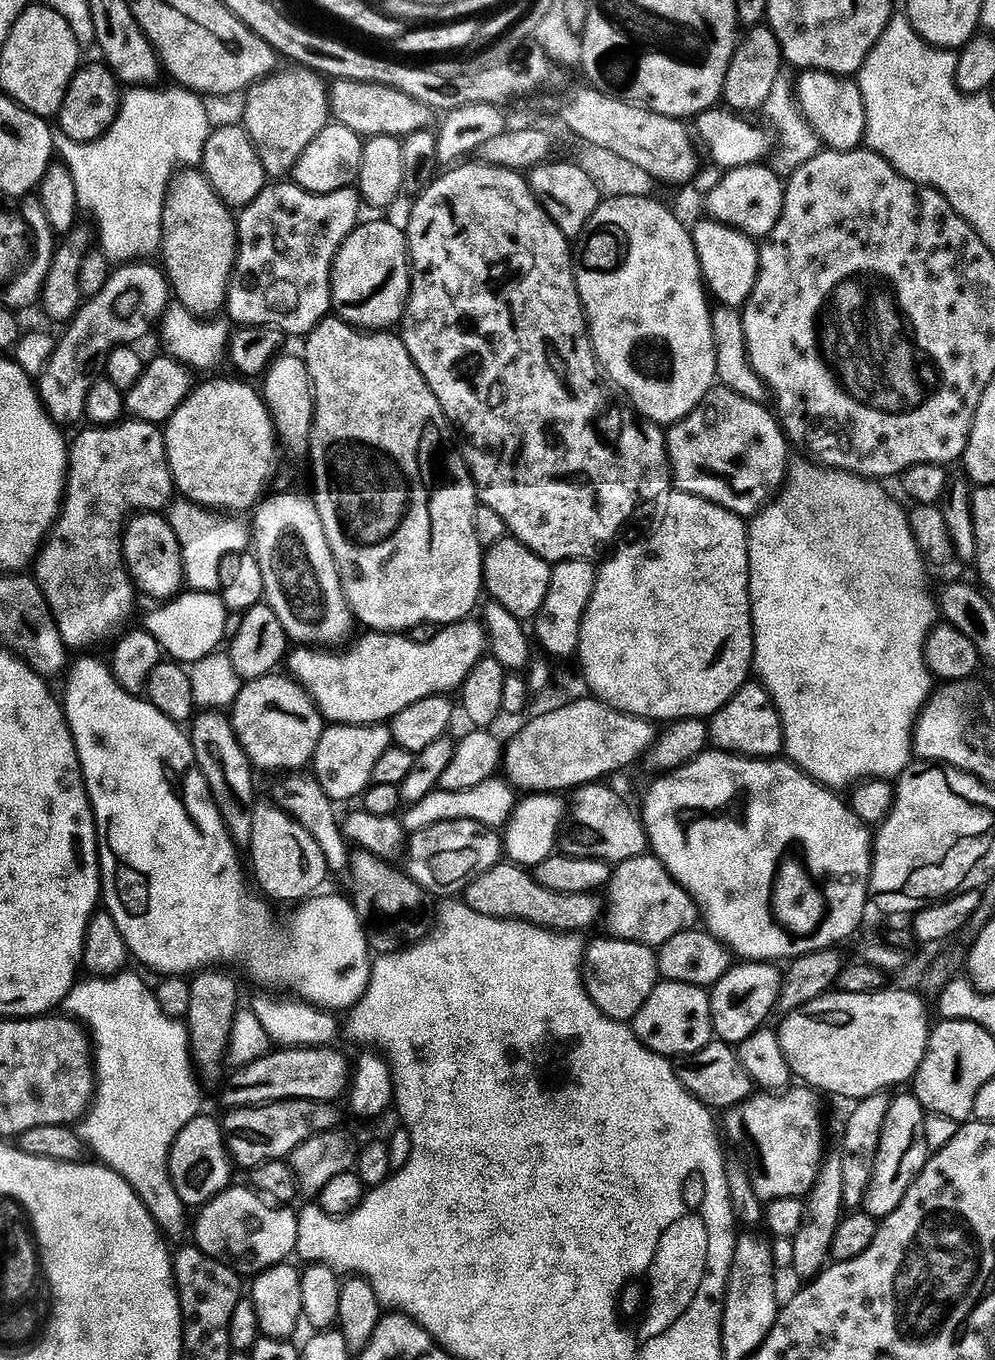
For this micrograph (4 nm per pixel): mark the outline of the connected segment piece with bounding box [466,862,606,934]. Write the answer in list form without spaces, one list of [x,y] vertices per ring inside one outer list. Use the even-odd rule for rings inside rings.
[[[511,862],[495,864],[482,878],[478,878],[468,887],[466,902],[478,914],[486,914],[499,920],[526,920],[539,928],[548,928],[551,932],[571,932],[584,934],[587,928],[596,924],[596,919],[603,917],[606,904],[599,895],[558,894],[546,890],[536,881],[535,875],[527,867]]]

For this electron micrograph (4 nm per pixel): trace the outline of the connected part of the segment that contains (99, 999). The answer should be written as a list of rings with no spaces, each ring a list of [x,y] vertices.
[[[132,970],[119,972],[117,976],[105,976],[103,978],[84,978],[72,985],[72,989],[68,991],[68,997],[64,999],[62,1005],[63,1011],[67,1013],[71,1019],[79,1022],[90,1033],[92,1047],[94,1049],[94,1071],[96,1074],[96,1094],[92,1098],[92,1107],[88,1113],[84,1115],[83,1120],[79,1121],[78,1131],[81,1140],[84,1141],[84,1147],[89,1153],[92,1152],[99,1163],[112,1168],[120,1175],[123,1180],[132,1187],[140,1196],[140,1201],[148,1207],[149,1214],[154,1218],[154,1222],[160,1227],[161,1233],[165,1237],[180,1236],[184,1231],[189,1231],[190,1224],[184,1219],[190,1216],[189,1209],[182,1202],[182,1198],[178,1198],[178,1190],[174,1186],[174,1182],[170,1178],[170,1170],[168,1169],[168,1159],[170,1158],[170,1150],[174,1146],[174,1142],[178,1138],[178,1134],[182,1134],[182,1130],[187,1124],[201,1115],[204,1104],[204,1096],[200,1093],[200,1084],[196,1081],[198,1077],[197,1069],[194,1067],[192,1059],[192,1049],[188,1043],[188,1026],[184,1020],[172,1020],[162,1010],[162,1006],[158,1004],[158,998],[155,991],[140,976],[135,976]]]

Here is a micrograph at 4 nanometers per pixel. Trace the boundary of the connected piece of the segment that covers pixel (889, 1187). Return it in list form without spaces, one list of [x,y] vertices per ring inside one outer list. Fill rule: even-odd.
[[[915,1094],[900,1096],[891,1101],[889,1113],[886,1114],[885,1128],[881,1134],[880,1149],[877,1154],[877,1166],[874,1168],[873,1180],[865,1194],[863,1211],[877,1218],[894,1214],[906,1198],[906,1192],[922,1174],[930,1155],[928,1148],[928,1120],[924,1107],[918,1102]]]

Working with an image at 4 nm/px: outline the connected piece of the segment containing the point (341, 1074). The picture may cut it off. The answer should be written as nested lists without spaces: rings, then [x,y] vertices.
[[[336,1046],[269,1050],[262,1058],[235,1069],[236,1073],[229,1078],[228,1089],[224,1092],[225,1109],[253,1108],[283,1100],[336,1102],[340,1095],[343,1097],[349,1091],[353,1067],[353,1061],[348,1061]]]

